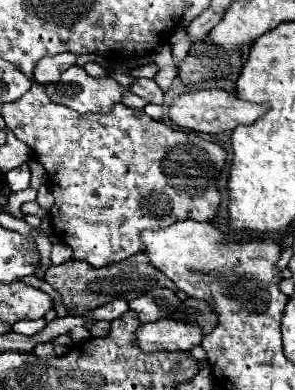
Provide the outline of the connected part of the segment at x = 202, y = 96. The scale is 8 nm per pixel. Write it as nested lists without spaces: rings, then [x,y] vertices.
[[[200,89],[200,91],[180,93],[168,107],[168,115],[170,121],[182,129],[200,131],[200,133],[222,133],[222,131],[232,131],[238,125],[254,123],[260,115],[264,115],[266,109],[268,109],[266,105],[242,101],[222,89]]]

